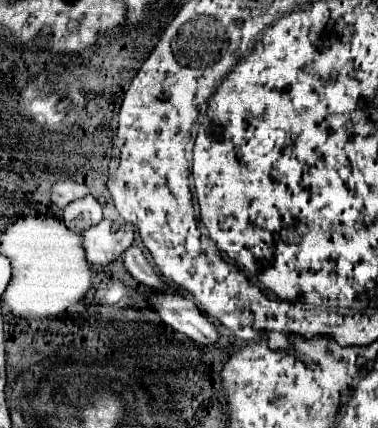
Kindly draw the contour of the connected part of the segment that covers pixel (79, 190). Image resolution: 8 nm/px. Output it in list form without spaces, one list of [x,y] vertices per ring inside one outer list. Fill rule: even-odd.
[[[58,181],[52,185],[52,203],[58,207],[66,207],[68,203],[84,197],[88,193],[86,185],[80,185],[76,181]]]

